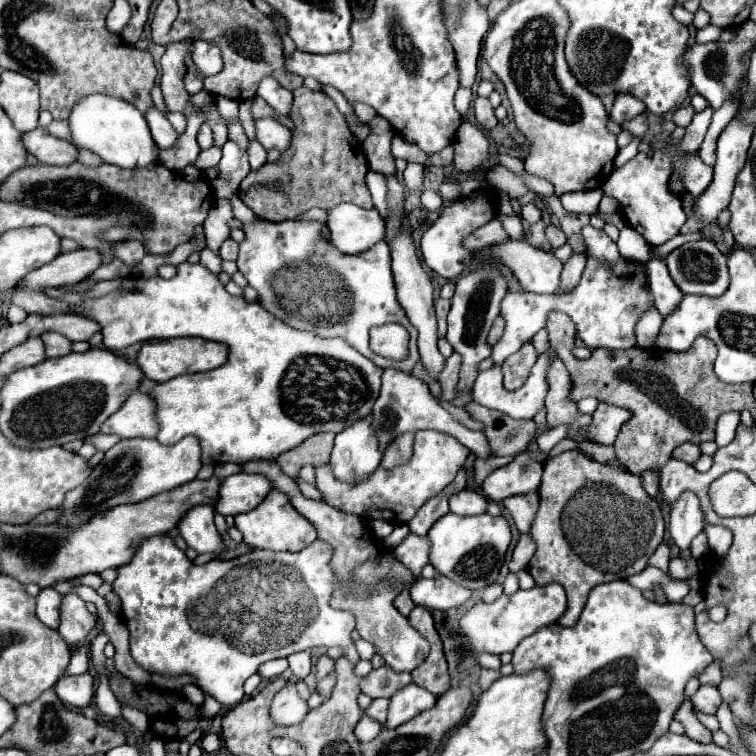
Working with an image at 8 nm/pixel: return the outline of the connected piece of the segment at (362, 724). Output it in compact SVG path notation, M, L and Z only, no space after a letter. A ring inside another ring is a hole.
M362 715L362 719L360 719L360 721L356 723L356 727L354 727L354 735L356 735L356 739L358 739L360 743L366 743L366 741L374 739L374 737L380 733L380 729L382 729L382 725L380 725L378 721L370 719L368 715Z

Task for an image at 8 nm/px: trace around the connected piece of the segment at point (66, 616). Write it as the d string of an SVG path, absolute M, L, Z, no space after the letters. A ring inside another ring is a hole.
M64 595L60 607L60 627L58 633L68 643L68 647L86 639L86 635L94 629L96 617L86 609L86 603L76 595Z

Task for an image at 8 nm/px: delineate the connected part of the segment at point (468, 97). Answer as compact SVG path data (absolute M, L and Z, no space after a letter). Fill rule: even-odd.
M460 87L460 89L456 91L454 105L456 105L456 111L458 111L462 117L466 117L466 113L468 113L468 107L470 107L470 101L472 101L472 91L470 91L470 89L464 89L464 87Z

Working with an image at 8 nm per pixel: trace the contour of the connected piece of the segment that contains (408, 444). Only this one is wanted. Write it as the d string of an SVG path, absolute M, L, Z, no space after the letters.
M414 431L406 433L406 435L398 435L398 439L394 439L394 443L390 443L390 447L386 447L384 451L384 459L382 459L382 467L396 467L400 463L404 463L410 455L412 455L412 441L414 441Z

